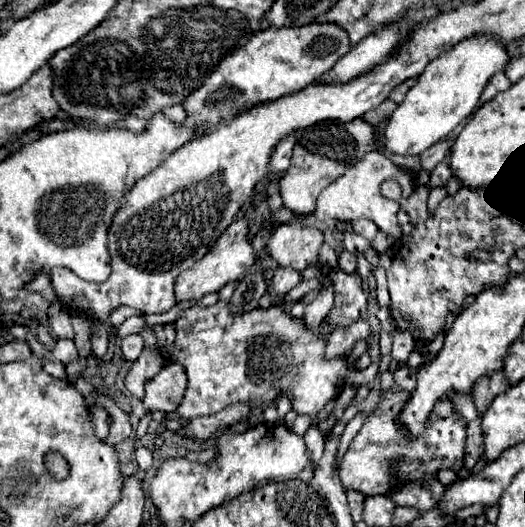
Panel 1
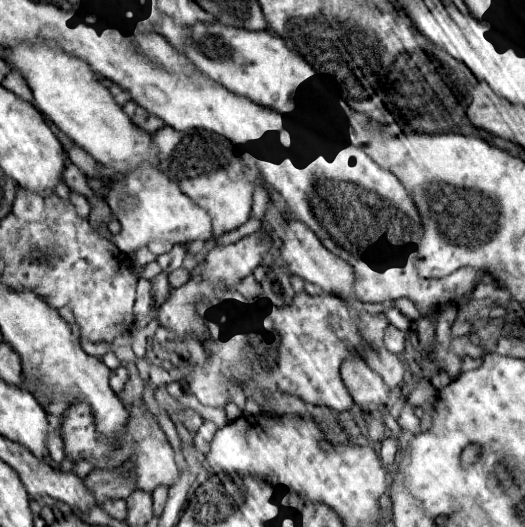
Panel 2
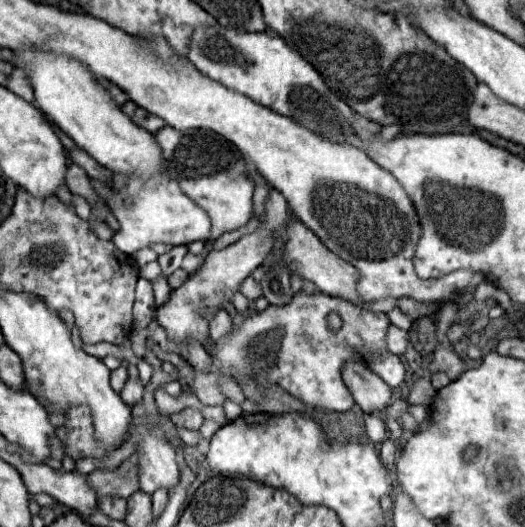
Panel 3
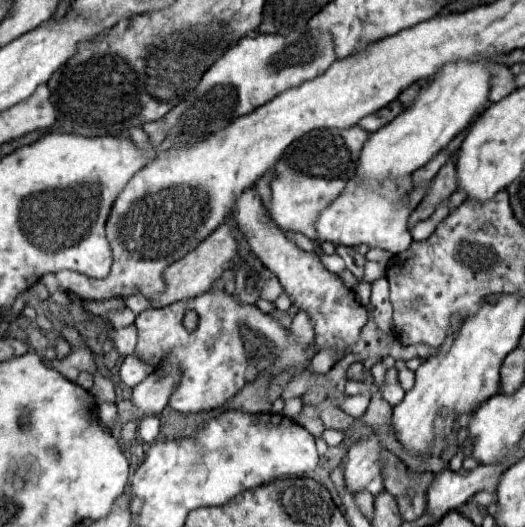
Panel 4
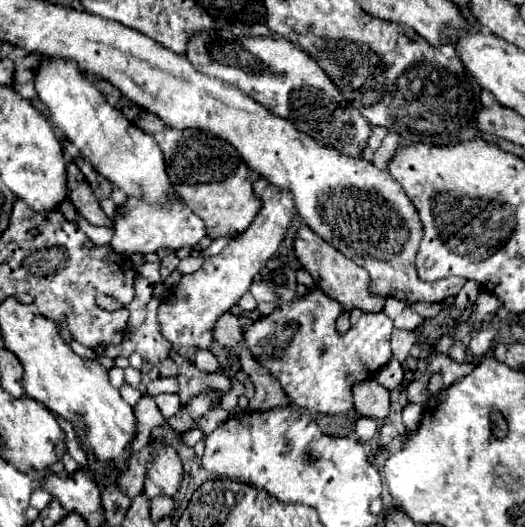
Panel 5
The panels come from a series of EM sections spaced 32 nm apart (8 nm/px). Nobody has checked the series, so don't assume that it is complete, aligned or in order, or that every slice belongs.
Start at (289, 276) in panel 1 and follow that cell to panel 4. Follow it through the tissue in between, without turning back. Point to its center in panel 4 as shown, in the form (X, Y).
(271, 289)

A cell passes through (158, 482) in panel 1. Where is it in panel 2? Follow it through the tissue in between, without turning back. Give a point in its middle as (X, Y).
(286, 452)

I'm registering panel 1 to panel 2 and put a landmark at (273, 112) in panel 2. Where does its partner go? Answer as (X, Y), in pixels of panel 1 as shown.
(260, 106)

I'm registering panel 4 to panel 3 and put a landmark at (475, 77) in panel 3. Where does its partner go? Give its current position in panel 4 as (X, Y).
(49, 77)

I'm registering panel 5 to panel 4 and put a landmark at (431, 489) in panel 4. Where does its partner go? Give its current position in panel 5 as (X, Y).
(95, 492)

